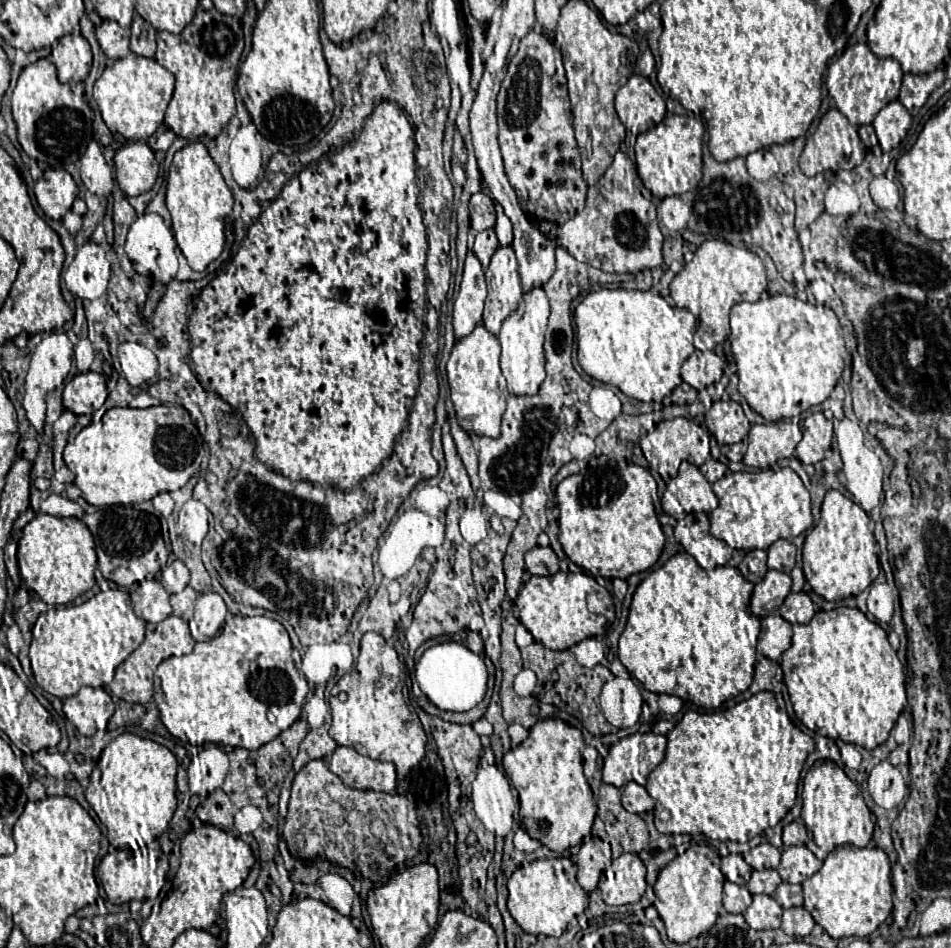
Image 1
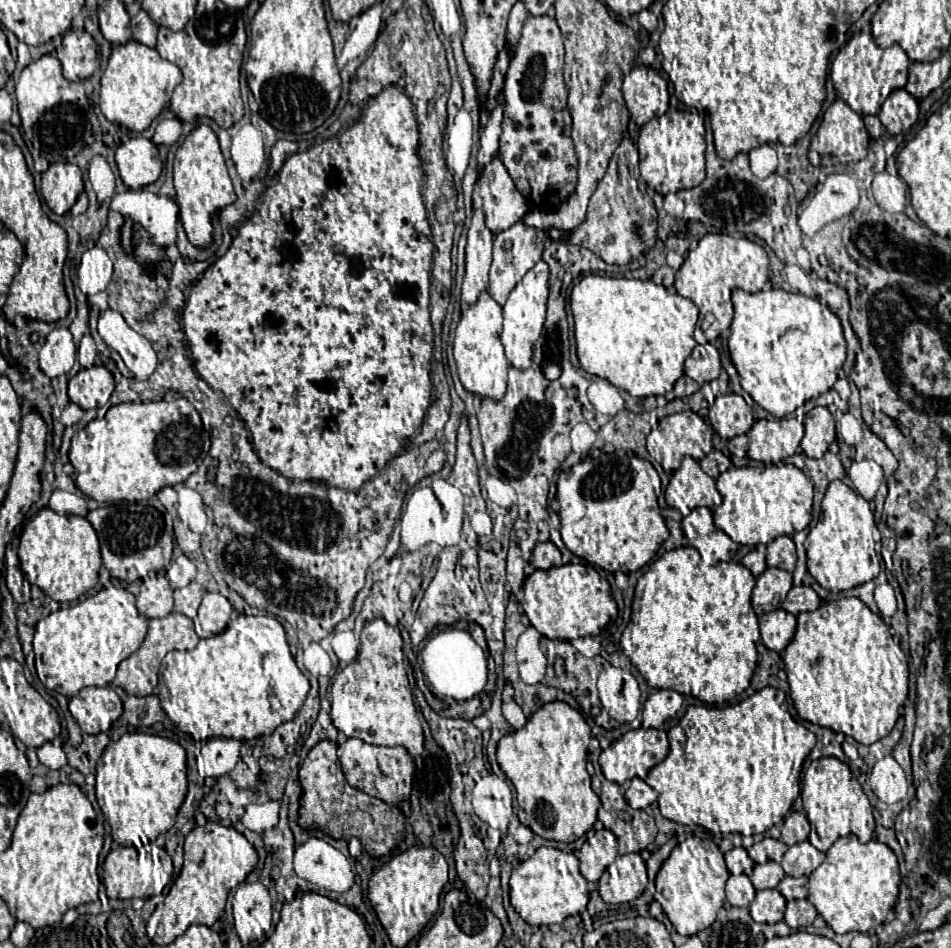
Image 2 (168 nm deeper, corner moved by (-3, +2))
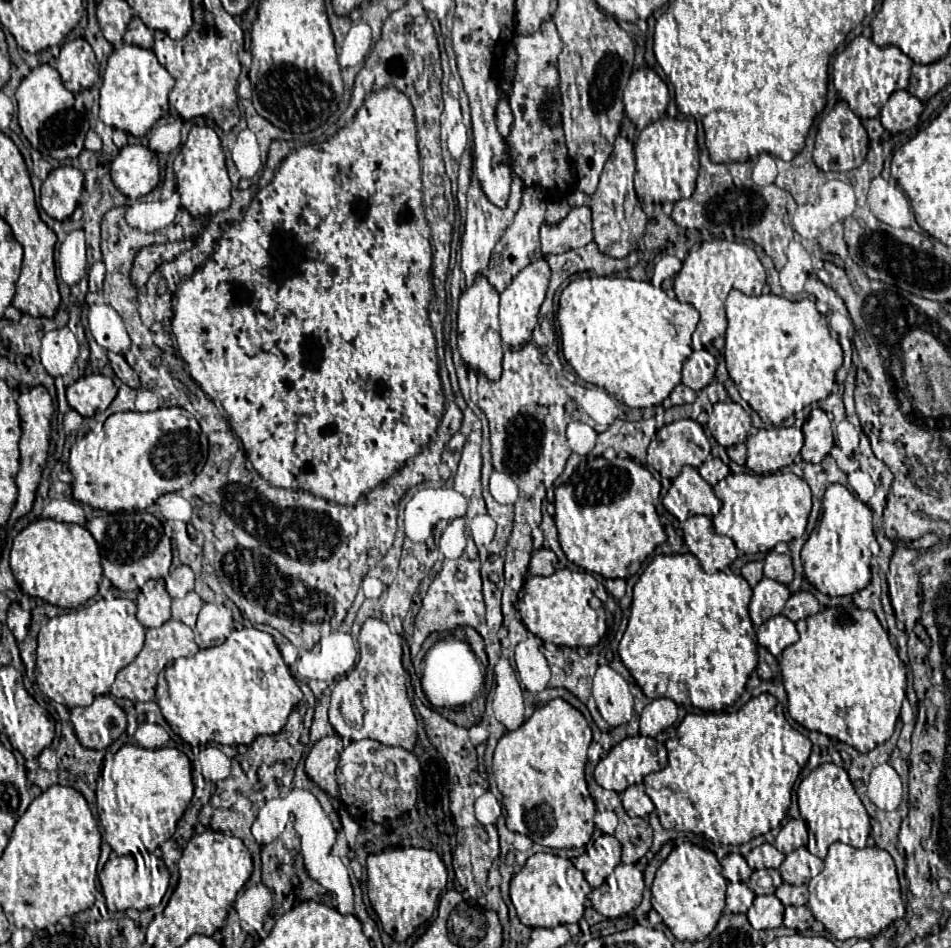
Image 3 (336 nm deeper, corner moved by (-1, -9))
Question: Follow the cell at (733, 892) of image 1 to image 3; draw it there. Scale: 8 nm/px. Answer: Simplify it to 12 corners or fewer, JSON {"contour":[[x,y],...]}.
{"contour":[[745,882],[727,886],[727,908],[747,912],[755,894]]}

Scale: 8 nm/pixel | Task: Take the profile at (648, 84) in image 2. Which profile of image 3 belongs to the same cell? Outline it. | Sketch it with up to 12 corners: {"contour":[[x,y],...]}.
{"contour":[[651,68],[629,78],[623,104],[643,130],[665,114],[667,84]]}

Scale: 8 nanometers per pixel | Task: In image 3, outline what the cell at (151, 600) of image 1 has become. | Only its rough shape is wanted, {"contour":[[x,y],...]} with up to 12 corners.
{"contour":[[149,580],[137,598],[145,628],[171,618],[171,596],[163,580]]}

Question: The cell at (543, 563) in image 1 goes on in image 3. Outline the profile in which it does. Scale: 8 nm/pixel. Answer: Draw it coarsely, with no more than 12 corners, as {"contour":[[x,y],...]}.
{"contour":[[549,548],[531,554],[529,572],[551,576],[557,568],[557,556]]}

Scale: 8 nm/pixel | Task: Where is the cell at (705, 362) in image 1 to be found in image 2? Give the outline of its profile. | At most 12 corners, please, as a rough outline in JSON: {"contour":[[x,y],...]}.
{"contour":[[697,345],[685,359],[685,375],[699,385],[721,373],[713,345]]}

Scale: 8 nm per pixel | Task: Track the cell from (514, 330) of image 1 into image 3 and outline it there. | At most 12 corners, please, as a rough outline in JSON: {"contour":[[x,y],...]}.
{"contour":[[527,264],[501,292],[501,340],[531,336],[549,286],[549,264]]}

